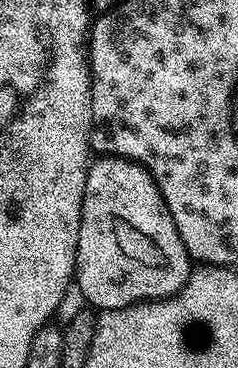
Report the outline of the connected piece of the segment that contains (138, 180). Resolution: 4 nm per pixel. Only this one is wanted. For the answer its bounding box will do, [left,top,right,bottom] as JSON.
[73,157,193,312]

